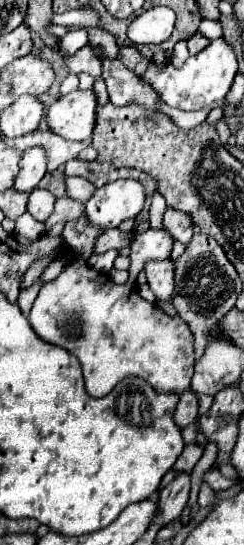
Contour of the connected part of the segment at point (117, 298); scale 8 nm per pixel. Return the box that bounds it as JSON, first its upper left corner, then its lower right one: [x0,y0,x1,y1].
[29,227,195,397]

